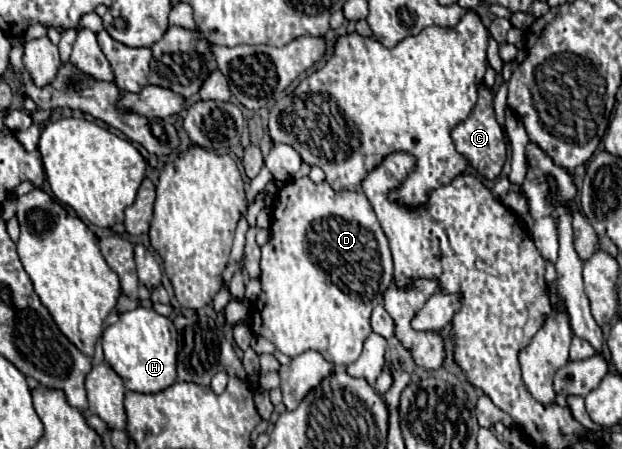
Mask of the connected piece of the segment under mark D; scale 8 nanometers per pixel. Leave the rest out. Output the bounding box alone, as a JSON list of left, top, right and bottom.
[258,176,392,366]

